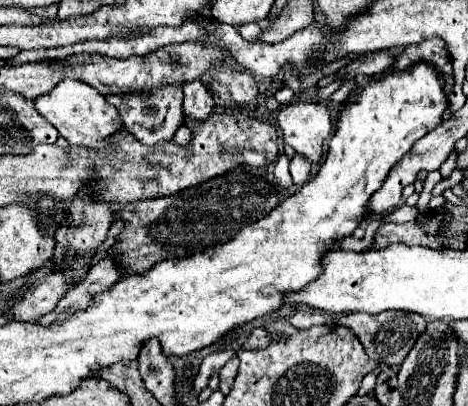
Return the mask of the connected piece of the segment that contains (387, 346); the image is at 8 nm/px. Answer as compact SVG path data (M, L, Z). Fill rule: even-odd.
M384 311L378 315L368 315L368 313L350 313L350 315L338 315L334 317L336 325L344 325L350 331L354 331L354 335L358 335L360 343L364 345L366 355L370 355L370 359L382 363L382 365L402 365L402 359L408 355L408 351L414 347L416 339L420 333L424 333L426 329L426 319L422 315L414 315L414 313L404 313L404 311Z

